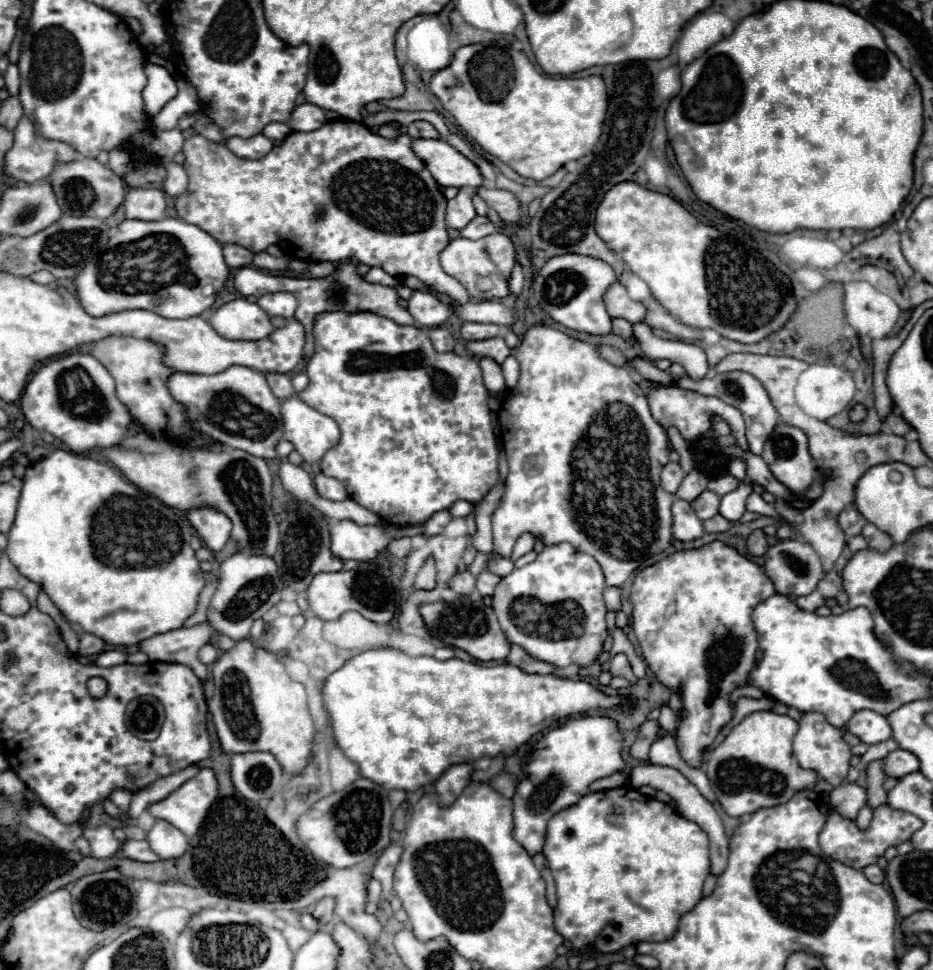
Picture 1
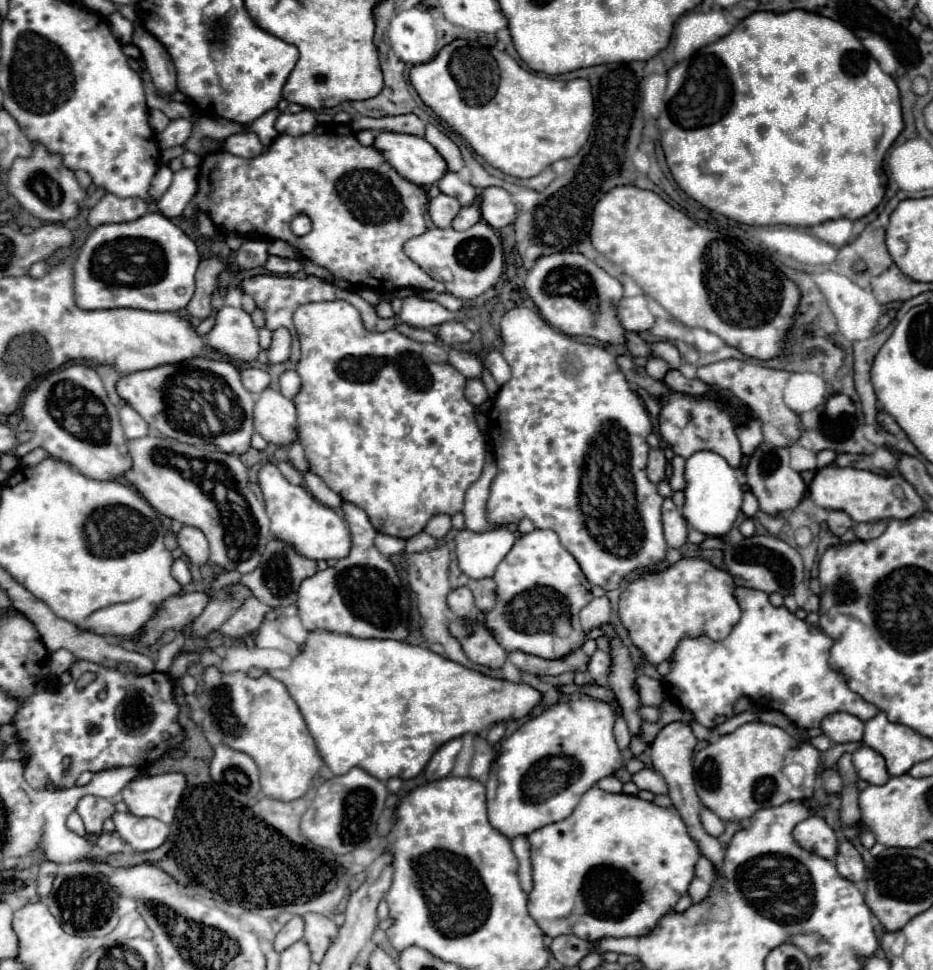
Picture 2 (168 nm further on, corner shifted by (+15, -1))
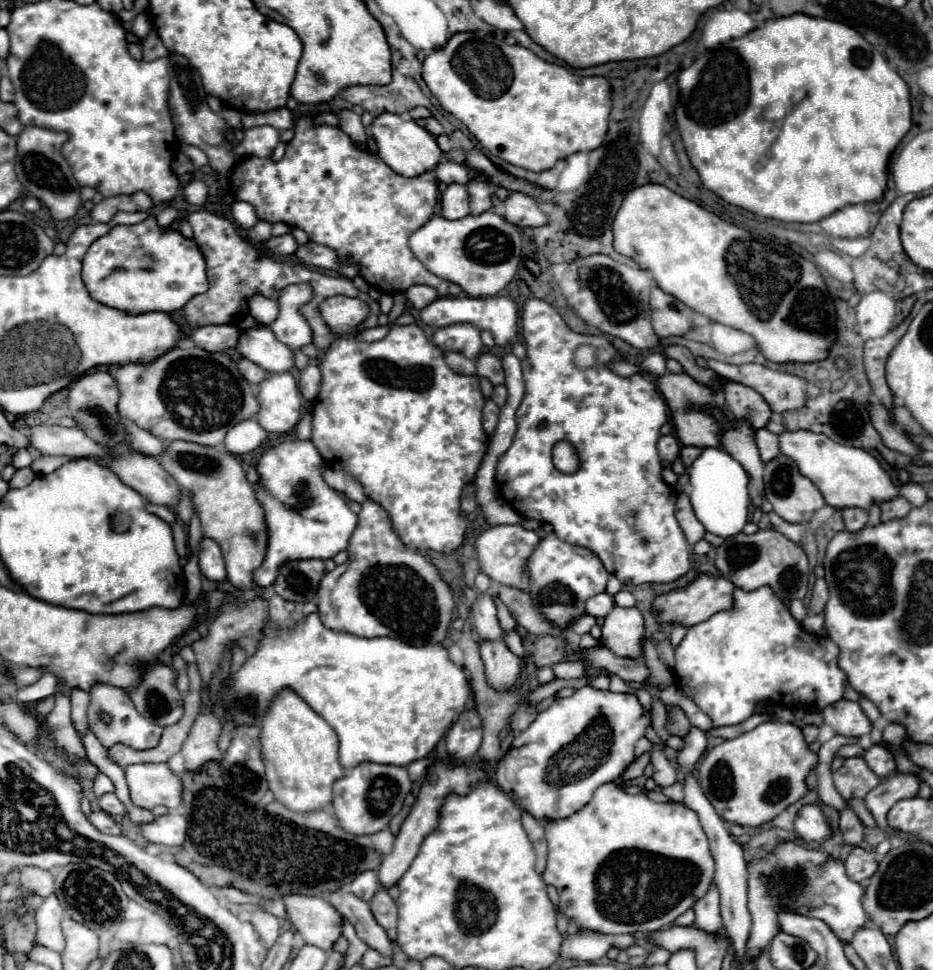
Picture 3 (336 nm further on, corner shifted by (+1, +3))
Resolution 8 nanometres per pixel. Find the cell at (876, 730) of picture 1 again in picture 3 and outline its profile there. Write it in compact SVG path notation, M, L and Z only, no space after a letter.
M839 700L821 710L825 724L829 724L841 736L863 736L871 732L871 720L865 716L861 706L851 700Z

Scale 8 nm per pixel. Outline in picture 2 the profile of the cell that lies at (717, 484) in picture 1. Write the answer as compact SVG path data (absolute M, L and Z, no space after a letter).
M673 456L671 460L671 476L669 476L669 484L673 490L683 490L685 488L685 478L683 478L683 458L681 456Z

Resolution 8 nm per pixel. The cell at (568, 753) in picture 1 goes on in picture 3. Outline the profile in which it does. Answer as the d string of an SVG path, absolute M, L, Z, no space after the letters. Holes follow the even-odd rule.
M591 686L579 688L571 698L559 698L547 710L539 712L529 728L513 738L513 752L501 758L495 780L501 790L511 794L513 802L533 818L569 818L591 800L601 784L617 780L635 760L633 746L645 736L649 722L651 718L643 714L635 694L603 692ZM599 716L605 720L597 720ZM575 726L585 728L575 736Z

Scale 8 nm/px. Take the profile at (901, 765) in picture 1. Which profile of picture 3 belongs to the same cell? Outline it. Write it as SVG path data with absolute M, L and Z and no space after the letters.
M875 744L865 752L865 762L867 766L879 776L879 778L887 778L893 772L897 772L897 764L893 754L883 746L883 744Z

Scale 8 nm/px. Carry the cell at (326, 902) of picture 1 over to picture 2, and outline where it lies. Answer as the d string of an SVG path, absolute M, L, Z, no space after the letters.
M295 916L279 930L279 934L275 936L273 948L275 948L275 952L283 952L285 948L289 948L291 944L295 944L301 938L303 938L303 918Z

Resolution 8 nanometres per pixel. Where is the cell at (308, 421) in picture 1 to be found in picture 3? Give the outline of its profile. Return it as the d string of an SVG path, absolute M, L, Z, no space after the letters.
M291 372L271 374L259 384L259 416L257 422L275 434L289 432L301 420L301 392Z

